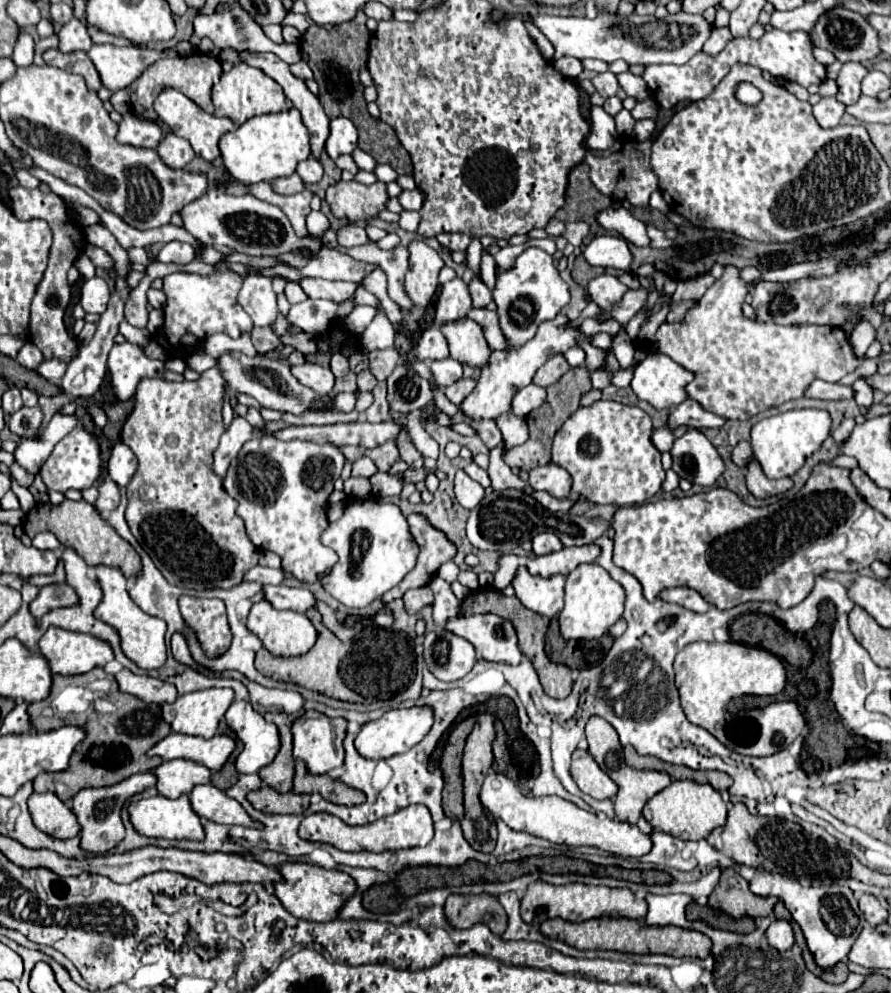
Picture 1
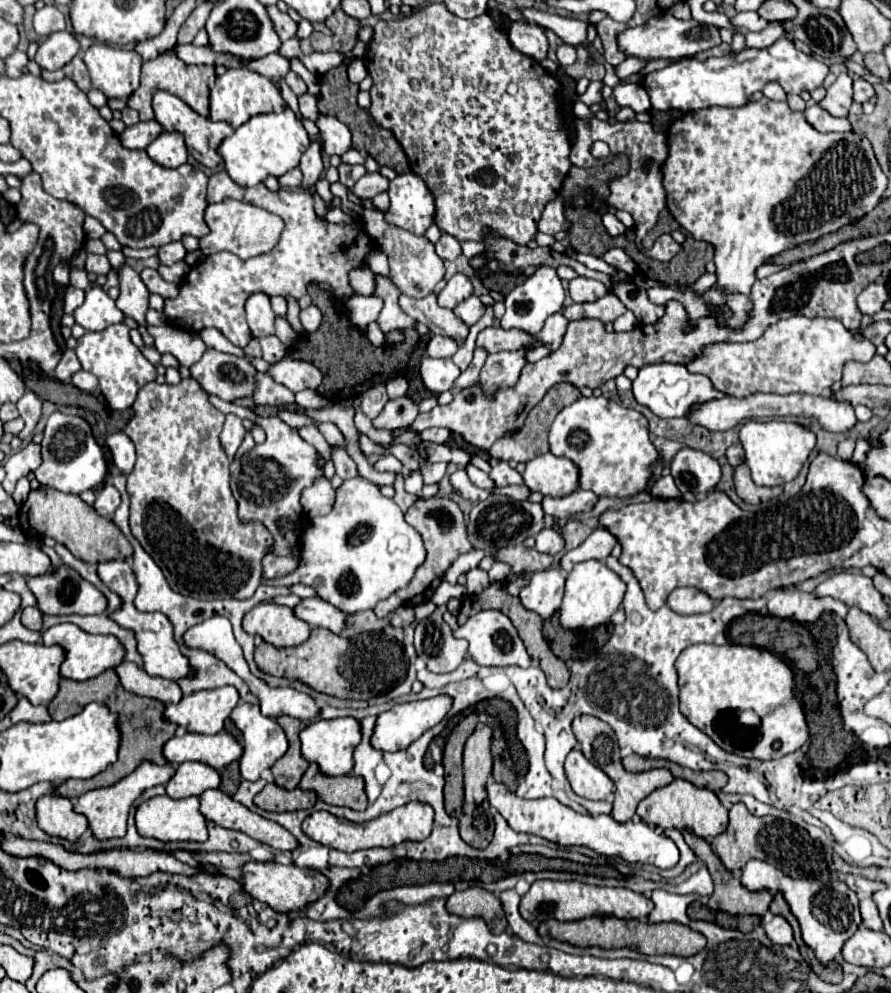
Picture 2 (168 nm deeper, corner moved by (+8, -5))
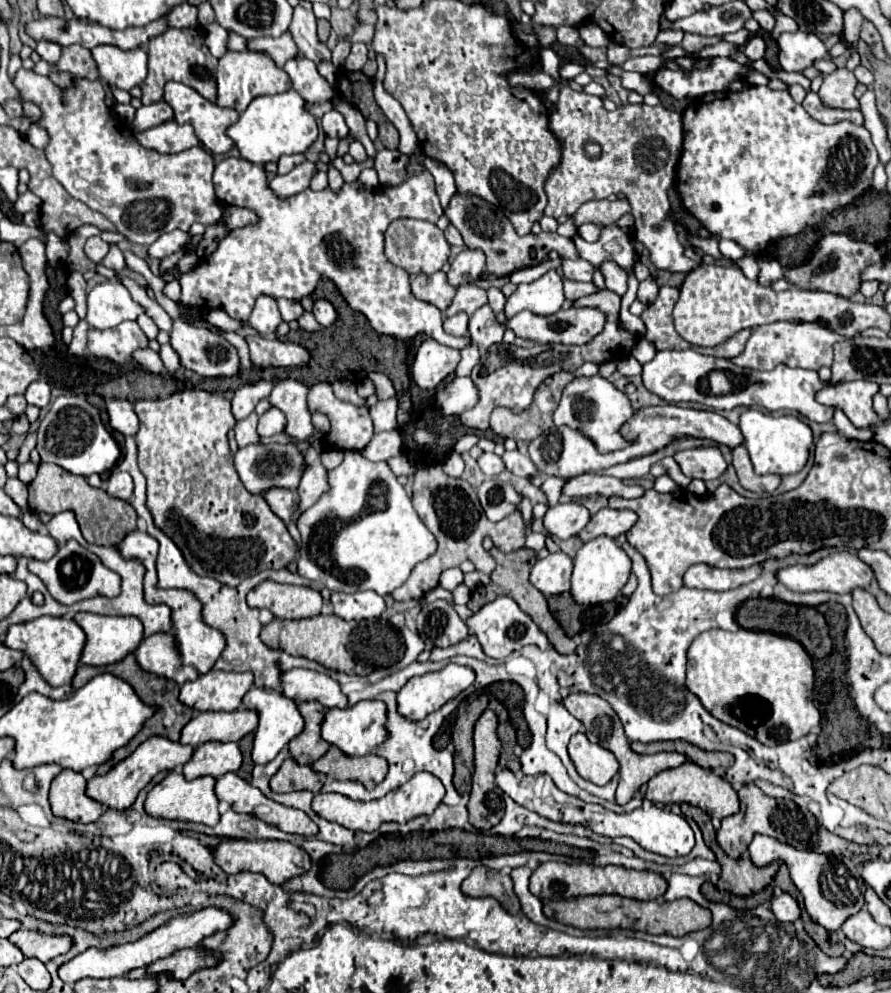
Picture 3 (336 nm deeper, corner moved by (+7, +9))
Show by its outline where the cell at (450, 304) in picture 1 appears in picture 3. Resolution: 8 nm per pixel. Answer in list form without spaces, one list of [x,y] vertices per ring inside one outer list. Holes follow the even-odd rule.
[[[464,248],[450,264],[448,270],[448,282],[452,286],[466,286],[476,282],[486,268],[486,256],[482,250]]]

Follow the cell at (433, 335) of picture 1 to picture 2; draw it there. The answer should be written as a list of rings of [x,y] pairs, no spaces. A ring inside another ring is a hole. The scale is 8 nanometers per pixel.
[[[431,336],[429,342],[427,342],[427,356],[431,358],[451,358],[455,352],[457,352],[459,344],[453,342],[451,338],[445,338],[445,336]]]

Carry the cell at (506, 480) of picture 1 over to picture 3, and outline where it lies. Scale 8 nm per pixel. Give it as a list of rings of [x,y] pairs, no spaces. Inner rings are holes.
[[[506,450],[506,452],[504,452],[504,456],[502,456],[502,460],[504,460],[506,468],[508,468],[510,472],[514,472],[516,476],[532,478],[532,476],[536,476],[536,474],[538,474],[538,470],[536,470],[534,462],[530,460],[530,456],[520,454],[518,450],[514,450],[514,452],[508,452],[508,450]]]

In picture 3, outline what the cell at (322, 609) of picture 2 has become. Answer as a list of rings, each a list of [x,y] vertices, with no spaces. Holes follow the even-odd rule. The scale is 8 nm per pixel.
[[[334,592],[330,604],[334,614],[344,620],[378,618],[386,610],[386,600],[376,592]]]

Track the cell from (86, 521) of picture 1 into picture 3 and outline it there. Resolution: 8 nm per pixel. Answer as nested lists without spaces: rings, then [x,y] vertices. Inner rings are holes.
[[[42,462],[38,466],[38,476],[28,484],[28,490],[30,490],[30,496],[28,496],[30,510],[34,512],[46,512],[54,516],[58,512],[64,512],[66,508],[74,510],[78,516],[80,530],[90,544],[118,546],[130,532],[130,516],[132,516],[132,530],[136,528],[136,510],[130,508],[132,506],[130,502],[118,498],[118,504],[116,504],[114,496],[110,496],[102,488],[92,488],[84,476],[70,474],[58,464]],[[116,510],[118,510],[118,518],[116,518]],[[100,512],[102,512],[102,532],[100,532]]]

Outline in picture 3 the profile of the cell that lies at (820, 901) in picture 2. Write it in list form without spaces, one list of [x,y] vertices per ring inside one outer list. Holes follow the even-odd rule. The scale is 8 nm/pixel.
[[[762,834],[754,836],[754,840],[748,848],[748,854],[750,854],[750,860],[754,860],[754,864],[758,864],[758,866],[774,862],[774,860],[786,862],[792,882],[804,896],[804,906],[806,906],[810,918],[814,922],[822,924],[828,932],[836,932],[844,924],[846,918],[850,918],[864,906],[864,894],[858,888],[858,880],[848,870],[848,866],[844,864],[844,860],[840,856],[818,854],[812,850],[798,850],[772,836],[762,836]]]

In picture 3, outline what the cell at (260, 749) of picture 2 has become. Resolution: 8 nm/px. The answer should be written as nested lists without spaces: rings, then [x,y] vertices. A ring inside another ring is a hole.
[[[252,686],[248,694],[244,696],[244,706],[250,710],[256,710],[260,714],[260,724],[256,728],[256,738],[254,738],[254,750],[252,750],[252,760],[254,764],[268,764],[270,760],[276,758],[276,754],[304,730],[304,718],[298,710],[298,704],[292,698],[286,698],[280,690],[270,690],[270,688],[256,688]]]

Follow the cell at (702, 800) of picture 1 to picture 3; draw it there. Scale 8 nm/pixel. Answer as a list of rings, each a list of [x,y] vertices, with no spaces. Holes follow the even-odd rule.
[[[684,762],[682,766],[678,768],[670,768],[670,770],[664,770],[660,774],[656,774],[650,782],[646,782],[642,788],[640,788],[642,796],[648,798],[650,802],[654,804],[674,804],[674,802],[688,802],[688,804],[694,804],[694,806],[700,806],[704,812],[708,812],[712,818],[726,818],[726,816],[732,816],[738,812],[740,808],[740,802],[738,802],[738,794],[736,790],[730,786],[728,780],[716,776],[712,770],[708,768],[702,768],[694,762]]]

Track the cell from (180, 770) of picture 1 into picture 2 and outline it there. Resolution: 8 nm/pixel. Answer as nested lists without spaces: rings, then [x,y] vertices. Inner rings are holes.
[[[183,762],[165,784],[169,798],[199,796],[203,790],[219,786],[219,772],[203,762]]]

